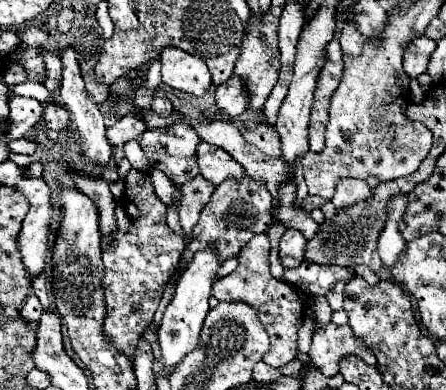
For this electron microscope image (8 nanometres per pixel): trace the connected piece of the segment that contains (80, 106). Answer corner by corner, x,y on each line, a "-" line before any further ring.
65,49
63,51
63,79
61,79
61,91
59,91
59,97
63,101
63,105
69,109
69,113
73,115
75,119
75,125
79,129
79,135
81,135
81,145
83,145
83,153
91,159
91,161
99,161
101,165
107,165
109,159
111,159
111,145
105,137
105,125
103,125
103,115
99,111
99,107
93,103
93,99
89,97
87,89
85,89
85,83
83,83
83,77
81,77
81,69
77,65
77,57
75,57
75,51
73,49

